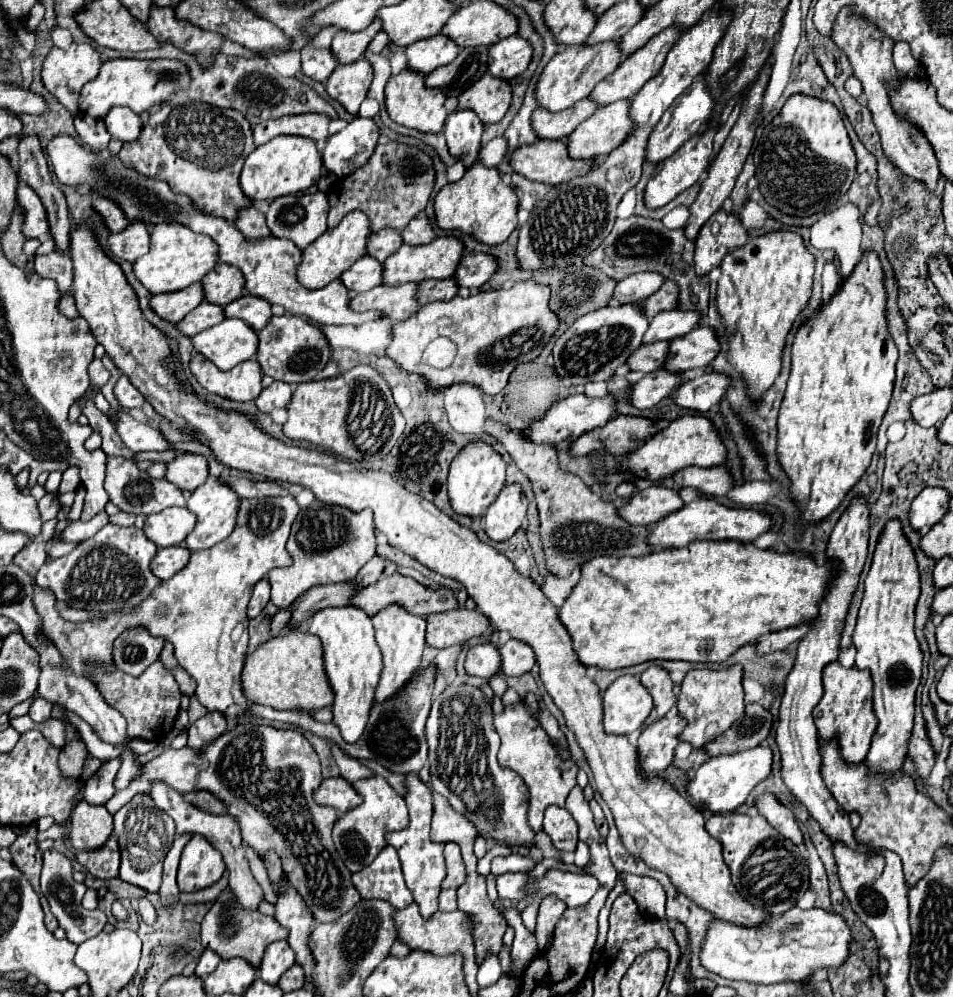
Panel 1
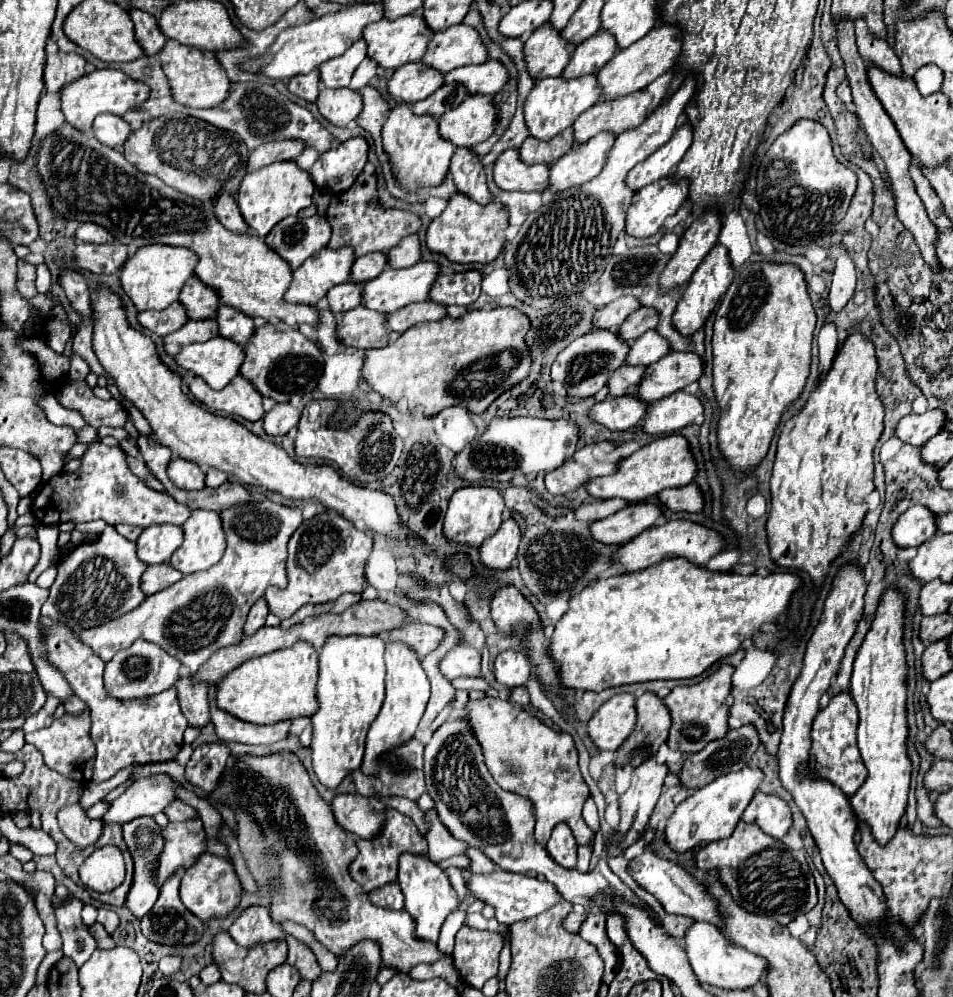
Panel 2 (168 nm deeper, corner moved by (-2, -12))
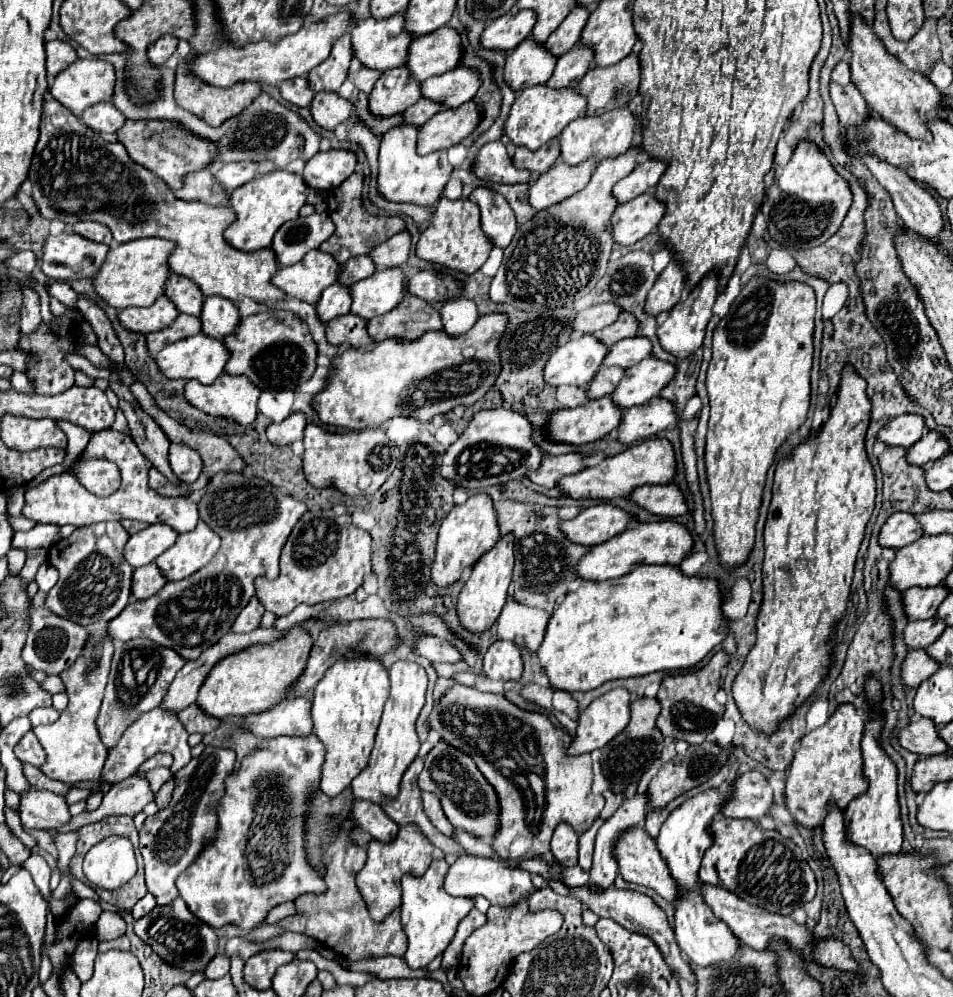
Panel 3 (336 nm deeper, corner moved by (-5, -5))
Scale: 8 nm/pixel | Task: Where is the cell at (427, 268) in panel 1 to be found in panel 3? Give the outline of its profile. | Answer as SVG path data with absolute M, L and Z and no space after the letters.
M396 267L396 269L374 271L372 277L358 281L356 285L350 287L350 297L352 297L350 313L356 313L366 321L382 313L388 313L406 295L404 279L406 275Z

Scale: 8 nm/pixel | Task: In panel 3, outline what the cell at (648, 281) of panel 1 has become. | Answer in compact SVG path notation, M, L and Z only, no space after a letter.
M600 303L594 305L590 309L578 311L572 323L572 331L580 333L580 335L594 335L598 331L602 331L604 327L612 325L620 315L620 309L616 309L616 305L608 305L608 303Z

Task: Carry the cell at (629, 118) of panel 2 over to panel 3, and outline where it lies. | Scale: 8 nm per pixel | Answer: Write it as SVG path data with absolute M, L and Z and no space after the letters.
M614 109L614 111L602 113L600 117L580 117L572 121L558 137L560 139L560 159L574 167L586 159L602 161L602 159L618 157L620 153L626 153L630 149L632 129L634 129L634 115L630 113L630 109Z

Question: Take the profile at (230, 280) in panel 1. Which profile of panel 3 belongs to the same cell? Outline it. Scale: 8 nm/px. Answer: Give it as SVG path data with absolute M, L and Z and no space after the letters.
M170 273L164 285L164 295L176 305L180 313L196 317L200 315L204 295L200 293L200 289L196 289L196 285L192 285L192 281L188 281L188 277L176 277L176 273Z

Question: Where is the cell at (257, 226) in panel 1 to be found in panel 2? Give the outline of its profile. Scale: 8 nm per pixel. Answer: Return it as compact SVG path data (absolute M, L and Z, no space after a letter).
M221 192L221 194L217 196L217 202L215 202L215 214L219 216L221 224L223 224L225 228L229 228L231 232L243 234L243 232L249 230L247 224L245 224L245 218L241 216L241 212L239 212L239 208L237 208L235 198L229 196L227 192Z

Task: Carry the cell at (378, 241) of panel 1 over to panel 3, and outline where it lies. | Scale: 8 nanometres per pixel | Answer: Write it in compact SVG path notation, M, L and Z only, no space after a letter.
M360 255L360 257L354 257L350 259L348 263L344 263L338 271L338 283L344 285L344 287L350 287L354 283L358 283L360 279L366 279L374 273L374 265L372 265L372 259L368 255Z

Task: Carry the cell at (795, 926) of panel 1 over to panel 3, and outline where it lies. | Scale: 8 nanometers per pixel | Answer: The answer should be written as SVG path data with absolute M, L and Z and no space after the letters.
M708 789L692 799L688 799L684 805L680 805L676 811L672 811L666 819L666 823L660 829L660 835L656 839L658 851L664 857L672 879L678 883L678 901L674 903L674 935L676 943L682 951L682 955L696 963L696 965L712 965L716 961L730 961L738 951L738 939L728 929L728 925L714 917L712 909L702 899L698 869L704 851L708 845L712 845L712 837L708 833L708 825L712 823L714 815L720 813L720 805L724 805L728 793L722 793L720 789Z

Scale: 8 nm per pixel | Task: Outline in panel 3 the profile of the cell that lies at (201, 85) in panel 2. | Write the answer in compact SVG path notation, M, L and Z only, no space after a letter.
M180 63L176 67L176 85L174 85L176 103L182 109L200 117L202 121L206 121L210 127L218 127L224 121L240 115L248 105L252 105L252 101L258 95L260 95L260 85L256 83L240 83L240 85L232 85L232 89L212 89L212 85L200 85L196 77L184 77L184 73L180 73Z

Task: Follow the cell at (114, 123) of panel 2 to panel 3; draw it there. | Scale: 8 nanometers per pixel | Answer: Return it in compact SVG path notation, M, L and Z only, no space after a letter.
M100 103L100 105L88 107L82 113L82 121L90 129L96 129L98 133L116 133L120 129L120 125L124 125L126 119L112 103Z

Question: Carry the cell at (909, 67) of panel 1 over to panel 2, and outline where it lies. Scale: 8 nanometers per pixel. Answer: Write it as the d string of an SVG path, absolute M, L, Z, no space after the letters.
M859 20L855 24L855 36L857 36L857 48L867 62L877 64L879 68L883 68L885 72L889 72L893 76L903 76L901 60L897 58L893 48L885 40L873 40L873 36L869 36L869 30L865 28L863 20Z

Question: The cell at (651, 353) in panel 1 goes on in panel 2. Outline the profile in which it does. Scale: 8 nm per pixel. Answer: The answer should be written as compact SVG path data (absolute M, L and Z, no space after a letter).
M621 366L613 376L609 378L609 390L613 396L623 394L635 394L637 384L641 384L641 376L645 376L645 366Z

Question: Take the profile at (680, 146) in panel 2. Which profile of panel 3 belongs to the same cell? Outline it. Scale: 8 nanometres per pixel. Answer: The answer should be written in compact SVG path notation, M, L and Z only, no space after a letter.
M648 159L644 165L636 167L630 175L626 175L624 179L620 179L614 185L614 189L612 189L614 199L618 203L626 203L626 201L650 191L652 187L656 187L656 183L660 181L664 171L666 171L666 165L662 161Z

